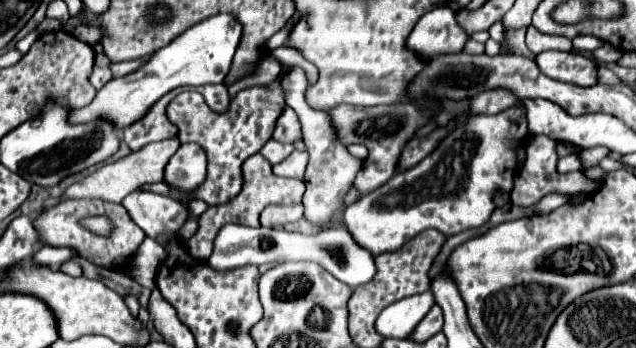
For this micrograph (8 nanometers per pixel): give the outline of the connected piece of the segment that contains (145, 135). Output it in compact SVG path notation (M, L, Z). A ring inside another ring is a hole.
M177 88L177 90L171 90L169 94L165 94L159 102L155 102L151 106L151 110L141 118L137 120L135 124L127 126L125 128L125 136L123 140L127 142L127 146L131 150L139 150L141 146L149 144L149 142L157 142L157 140L167 140L167 138L173 138L177 136L177 128L165 118L165 106L177 96L181 94L183 88Z

